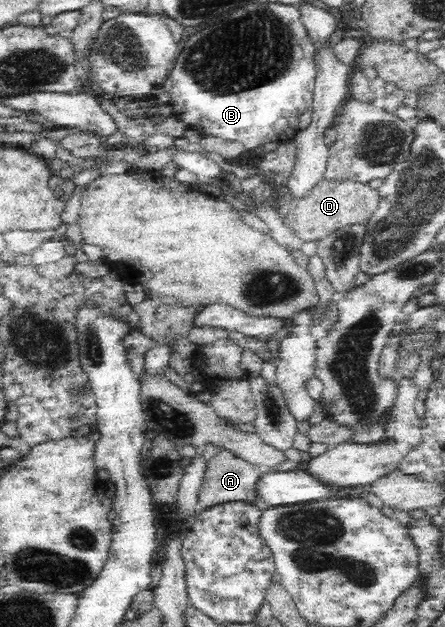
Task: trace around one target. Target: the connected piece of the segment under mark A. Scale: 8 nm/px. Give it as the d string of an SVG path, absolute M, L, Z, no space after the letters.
M221 447L221 452L213 456L206 464L205 478L198 492L198 502L201 510L209 509L209 506L215 504L224 504L225 502L245 502L250 506L260 505L256 499L257 482L263 474L267 474L268 467L255 466L248 460L237 456L234 452Z

